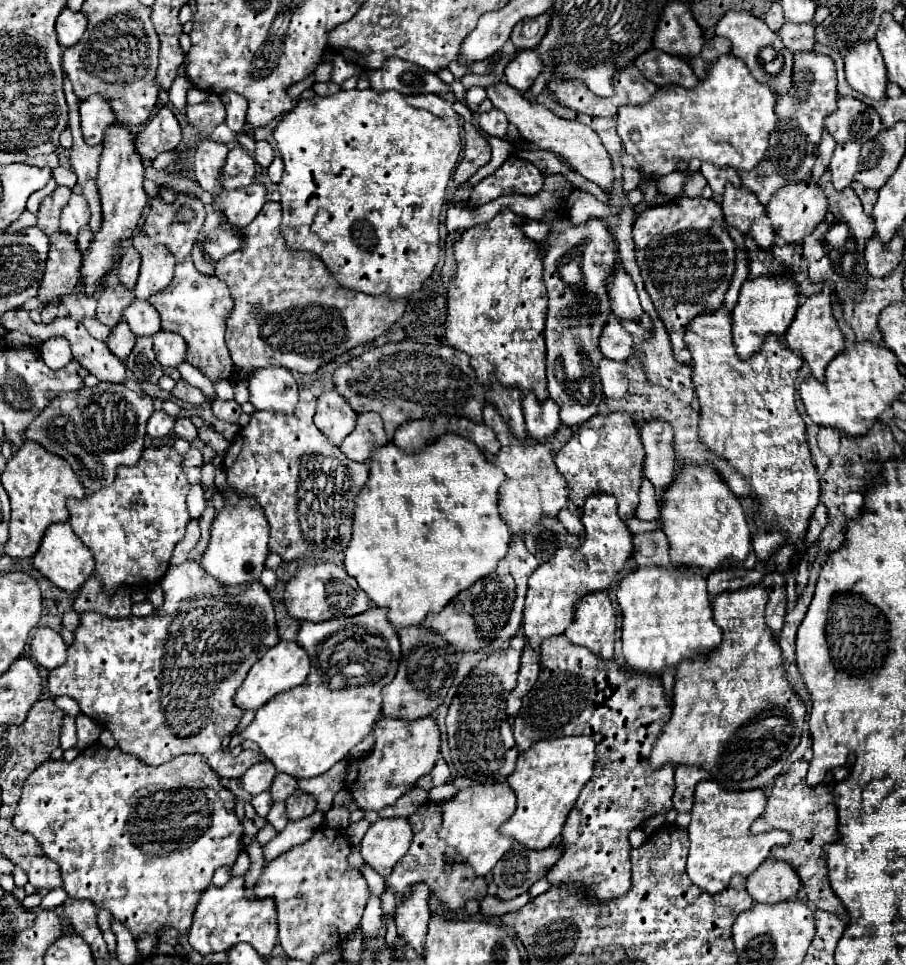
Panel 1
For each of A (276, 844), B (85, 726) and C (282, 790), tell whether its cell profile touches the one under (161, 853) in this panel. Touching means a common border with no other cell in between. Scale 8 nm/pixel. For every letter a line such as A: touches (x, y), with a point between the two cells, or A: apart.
A: apart
B: touches (89, 745)
C: apart

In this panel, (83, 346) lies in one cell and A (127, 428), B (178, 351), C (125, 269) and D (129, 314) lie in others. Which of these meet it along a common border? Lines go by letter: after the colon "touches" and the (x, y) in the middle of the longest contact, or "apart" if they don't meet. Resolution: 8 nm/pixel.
A: touches (111, 381)
B: apart
C: apart
D: apart

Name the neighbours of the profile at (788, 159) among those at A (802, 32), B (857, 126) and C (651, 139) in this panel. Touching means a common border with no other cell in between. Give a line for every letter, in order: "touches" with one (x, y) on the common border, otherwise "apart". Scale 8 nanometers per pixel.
A: touches (802, 50)
B: touches (831, 113)
C: touches (775, 124)

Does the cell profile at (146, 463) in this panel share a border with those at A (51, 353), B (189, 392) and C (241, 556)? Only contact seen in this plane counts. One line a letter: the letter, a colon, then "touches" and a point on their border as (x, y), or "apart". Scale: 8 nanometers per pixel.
A: apart
B: apart
C: apart

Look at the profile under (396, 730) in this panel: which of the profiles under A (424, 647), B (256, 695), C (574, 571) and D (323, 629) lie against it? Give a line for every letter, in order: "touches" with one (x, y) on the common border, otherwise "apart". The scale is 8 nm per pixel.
A: touches (405, 719)
B: apart
C: apart
D: touches (374, 723)

